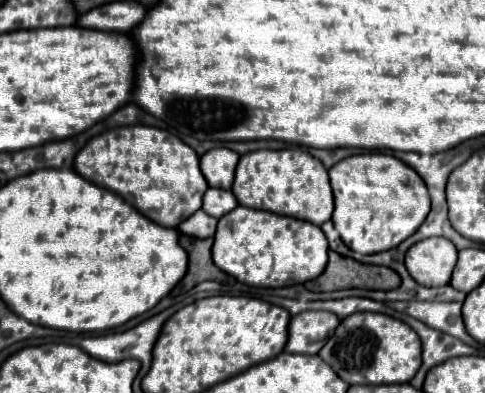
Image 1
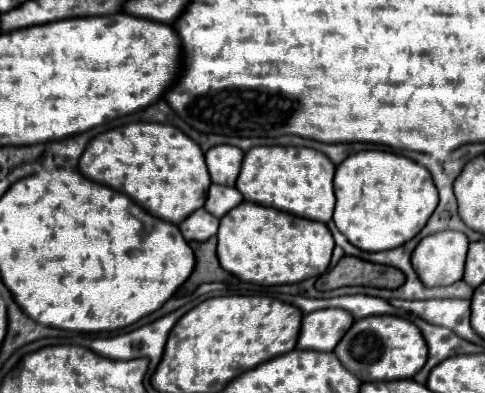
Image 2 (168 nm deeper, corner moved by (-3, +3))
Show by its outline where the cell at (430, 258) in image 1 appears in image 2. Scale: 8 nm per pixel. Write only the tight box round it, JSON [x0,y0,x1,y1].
[412,232,468,286]

